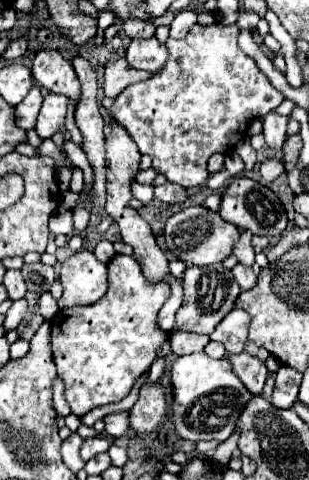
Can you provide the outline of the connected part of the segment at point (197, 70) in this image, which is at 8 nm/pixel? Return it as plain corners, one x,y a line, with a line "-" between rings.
213,24
213,26
193,26
183,40
169,38
169,60
161,72
145,82
127,86
111,106
111,118
127,130
141,154
149,154
153,168
167,176
183,188
195,188
205,184
207,160
215,152
229,152
239,140
245,138
251,120
263,118
283,100
271,82
259,72
255,62
239,48
239,28
235,24

